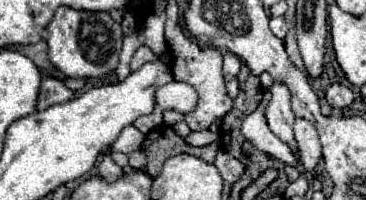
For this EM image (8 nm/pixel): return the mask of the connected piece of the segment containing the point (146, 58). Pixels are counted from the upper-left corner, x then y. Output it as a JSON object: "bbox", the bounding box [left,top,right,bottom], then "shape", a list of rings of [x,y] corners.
{"bbox":[130,46,170,70],"shape":[[[141,46],[136,50],[136,54],[132,56],[132,62],[130,62],[130,68],[132,70],[138,70],[140,66],[146,64],[146,62],[154,62],[155,60],[169,62],[170,58],[160,58],[152,52],[147,46]]]}

